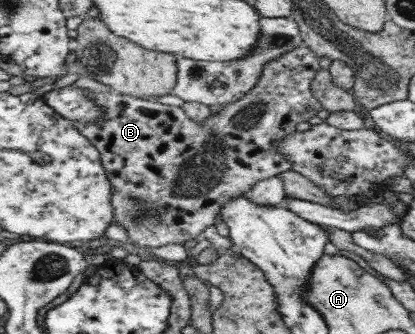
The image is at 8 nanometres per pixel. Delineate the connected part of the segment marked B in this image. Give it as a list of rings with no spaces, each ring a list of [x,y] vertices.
[[[302,45],[292,48],[285,55],[278,56],[274,60],[270,60],[270,63],[266,63],[265,69],[262,71],[261,79],[258,81],[259,85],[254,87],[253,91],[250,91],[248,96],[244,96],[241,100],[234,101],[232,104],[226,104],[224,109],[220,109],[215,114],[210,114],[204,121],[196,121],[185,112],[183,106],[164,105],[164,103],[155,102],[154,100],[147,100],[144,98],[137,98],[136,96],[111,92],[94,92],[87,91],[88,96],[92,96],[104,110],[104,117],[97,124],[86,124],[84,121],[74,121],[74,126],[80,130],[86,137],[89,137],[93,144],[97,146],[98,151],[102,153],[102,164],[105,165],[106,172],[109,173],[110,182],[114,186],[114,195],[112,195],[112,201],[114,206],[115,221],[128,233],[128,238],[133,241],[135,247],[143,249],[158,249],[164,245],[174,244],[191,244],[200,233],[211,225],[214,226],[220,220],[221,209],[224,209],[225,205],[230,203],[230,200],[234,200],[236,196],[244,196],[258,183],[260,180],[266,179],[278,173],[285,172],[286,170],[292,170],[293,165],[286,156],[282,156],[282,153],[277,151],[277,147],[274,141],[282,139],[292,135],[296,131],[296,125],[298,123],[304,123],[308,121],[310,117],[314,117],[320,109],[322,109],[321,102],[313,96],[312,83],[316,78],[320,65],[318,64],[317,54],[313,52],[308,46]]]

